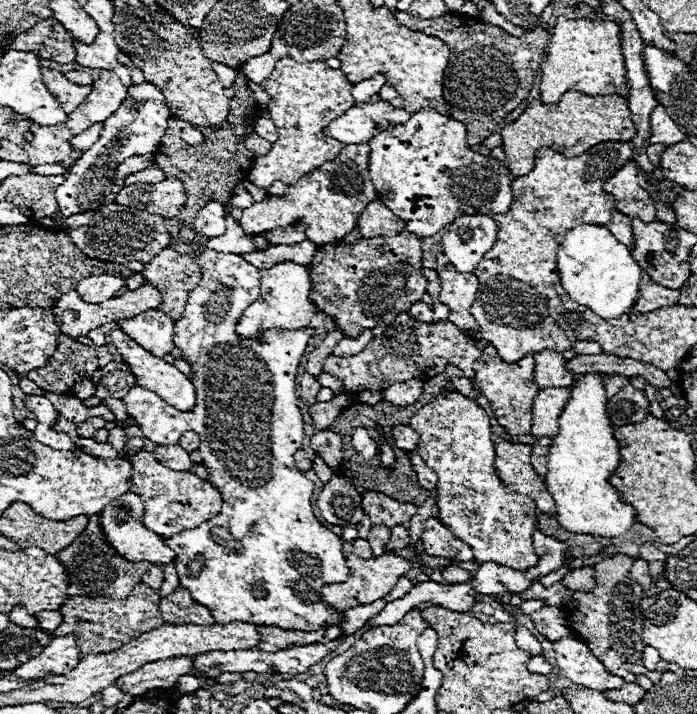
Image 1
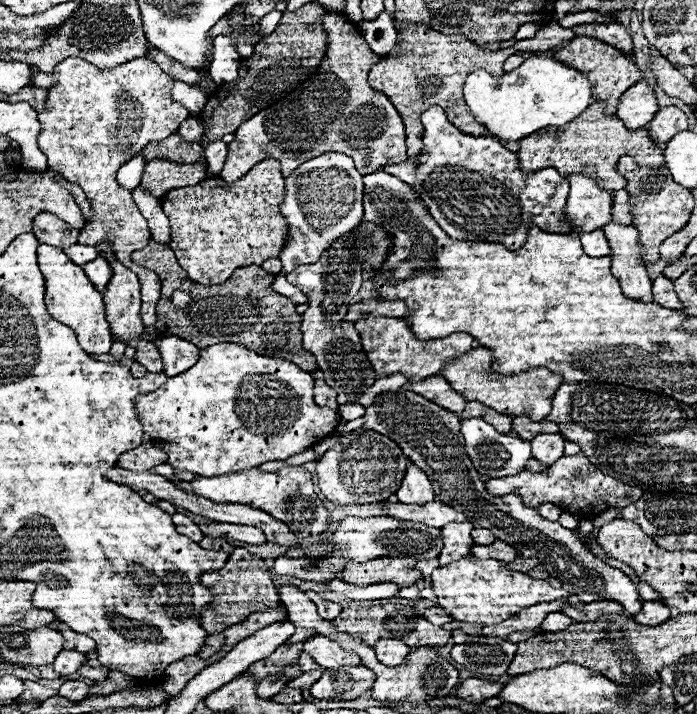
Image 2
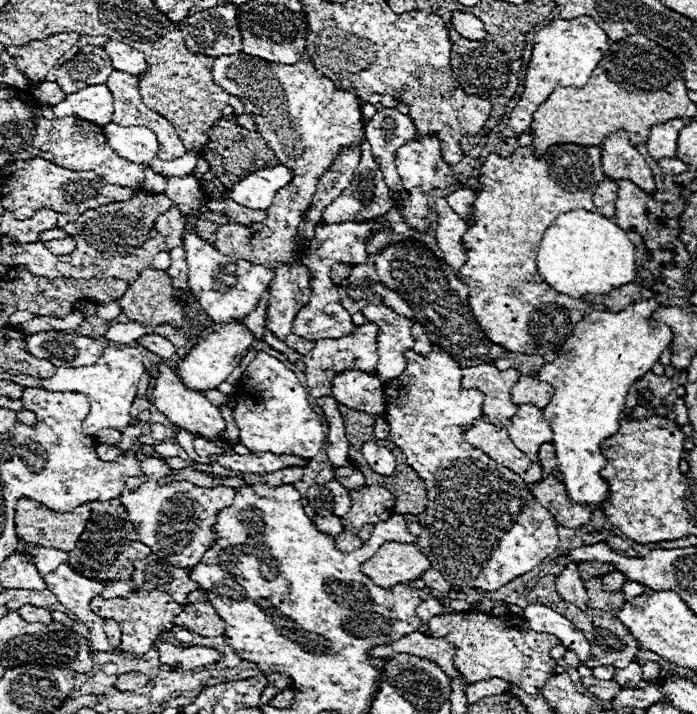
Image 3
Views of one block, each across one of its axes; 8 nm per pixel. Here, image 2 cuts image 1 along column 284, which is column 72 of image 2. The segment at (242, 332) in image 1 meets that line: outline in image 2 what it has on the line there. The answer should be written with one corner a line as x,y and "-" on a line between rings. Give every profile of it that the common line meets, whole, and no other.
38,244
38,266
46,280
44,302
50,316
70,326
78,334
78,342
88,354
108,354
112,346
112,332
104,316
104,296
90,284
82,266
74,264
60,248
50,244

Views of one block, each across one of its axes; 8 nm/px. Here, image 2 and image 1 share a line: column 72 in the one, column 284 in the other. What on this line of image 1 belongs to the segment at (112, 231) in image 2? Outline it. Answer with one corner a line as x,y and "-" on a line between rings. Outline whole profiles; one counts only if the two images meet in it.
282,58
276,62
276,68
270,78
260,84
270,94
268,114
278,130
278,140
272,144
272,150
264,156
258,156
248,172
248,180
258,188
268,192
268,186
276,180
284,184
296,184
312,170
320,168
328,160
340,154
344,142
324,136
324,126
336,120
340,114
350,110
356,102
352,98
352,84
342,74
340,68
330,68
324,60
314,62
294,62
292,58

